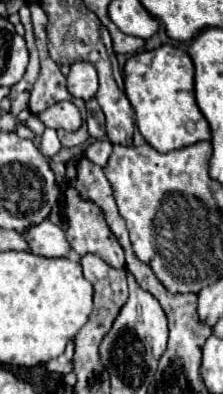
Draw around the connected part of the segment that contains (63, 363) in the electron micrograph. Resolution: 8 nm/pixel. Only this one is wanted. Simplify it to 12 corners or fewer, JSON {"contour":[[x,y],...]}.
{"contour":[[74,343],[60,357],[46,363],[46,369],[66,375],[72,371]]}

